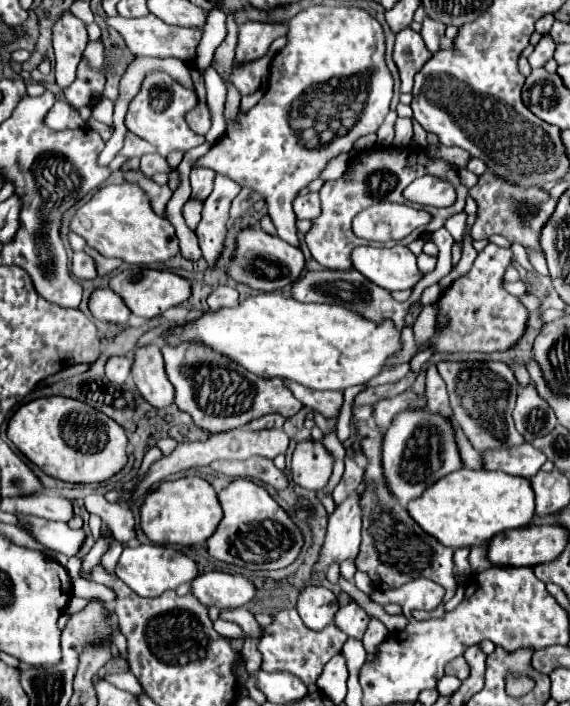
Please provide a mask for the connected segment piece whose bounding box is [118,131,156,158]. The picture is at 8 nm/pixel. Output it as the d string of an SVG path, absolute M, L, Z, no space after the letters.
M128 131L124 139L124 147L118 153L118 155L132 158L136 156L142 156L145 153L155 152L155 146Z

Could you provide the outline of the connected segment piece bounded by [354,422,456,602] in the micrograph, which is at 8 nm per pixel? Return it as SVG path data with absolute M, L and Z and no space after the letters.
M354 422L358 434L356 440L360 444L362 454L368 458L368 466L364 468L364 482L366 488L360 492L360 504L362 504L362 546L360 554L356 558L356 568L366 572L374 584L374 588L398 588L418 576L426 576L430 580L436 580L446 590L446 600L454 596L456 592L456 580L452 576L454 562L452 562L452 548L446 548L438 544L430 534L422 532L422 528L410 518L406 508L390 496L390 490L386 488L386 478L382 476L382 440L384 434L378 428L368 426L366 422Z

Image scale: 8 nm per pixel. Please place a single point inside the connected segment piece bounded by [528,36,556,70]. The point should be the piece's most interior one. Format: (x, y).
(544, 51)

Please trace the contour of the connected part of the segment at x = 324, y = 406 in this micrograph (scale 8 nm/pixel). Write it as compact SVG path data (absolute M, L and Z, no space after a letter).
M286 380L286 386L292 390L292 394L310 410L314 412L320 412L324 418L332 420L332 418L338 418L340 414L340 408L342 408L342 402L344 402L344 396L342 392L318 392L318 390L312 390L312 388L306 388L302 384L294 384L290 380Z

